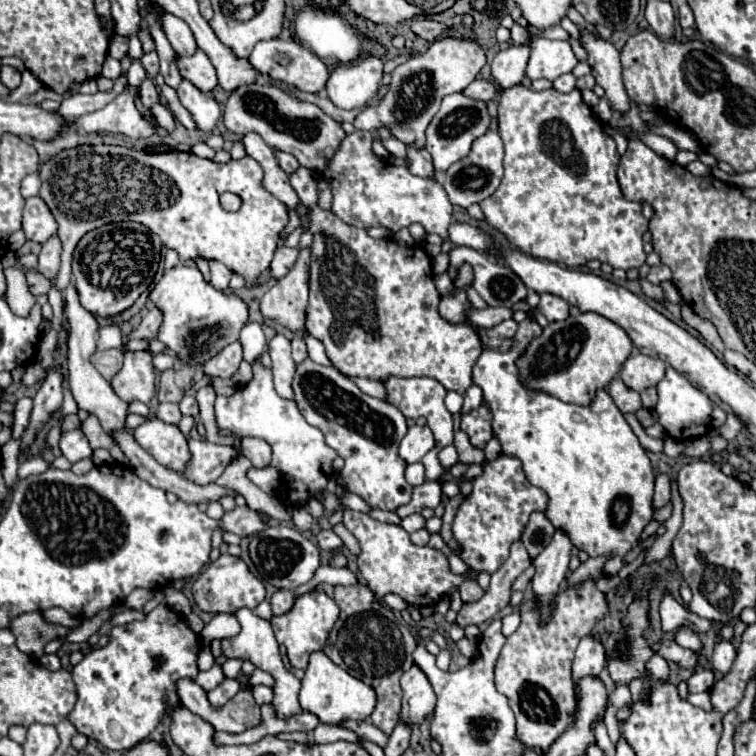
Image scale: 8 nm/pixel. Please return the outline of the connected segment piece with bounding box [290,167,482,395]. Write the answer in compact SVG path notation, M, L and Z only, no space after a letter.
M298 167L294 173L290 173L290 185L294 187L294 191L298 193L300 201L310 209L310 227L308 231L314 235L314 243L312 243L312 265L310 265L310 305L308 305L308 321L306 321L306 329L312 337L320 339L324 345L326 345L326 353L328 357L332 359L332 363L336 365L338 371L342 371L344 375L358 375L358 377L368 377L368 379L374 379L374 381L382 381L390 375L396 375L396 377L434 377L438 379L448 391L456 391L460 395L466 393L466 389L472 385L472 367L478 359L478 355L482 353L482 345L480 345L480 339L478 335L474 333L474 329L470 325L452 325L448 321L444 321L440 315L438 315L438 299L440 299L440 293L438 289L434 287L434 281L432 281L432 263L430 263L430 257L428 253L424 251L422 253L422 247L400 247L394 239L372 239L368 237L368 233L364 229L358 229L358 227L352 227L352 225L346 225L342 219L338 219L332 211L322 211L316 201L318 201L318 189L316 189L316 175L306 169L306 167Z

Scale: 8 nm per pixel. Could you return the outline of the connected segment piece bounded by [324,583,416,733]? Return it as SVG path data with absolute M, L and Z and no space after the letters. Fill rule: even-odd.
M336 585L334 587L334 601L340 607L340 619L336 621L334 629L330 631L330 637L326 641L324 653L340 665L350 675L358 677L360 681L374 687L378 695L378 705L374 713L370 715L372 723L382 729L384 733L390 733L398 721L400 721L400 701L402 701L402 689L400 689L400 675L412 667L412 651L416 649L416 639L410 633L410 629L396 621L390 607L380 603L374 593L362 585Z

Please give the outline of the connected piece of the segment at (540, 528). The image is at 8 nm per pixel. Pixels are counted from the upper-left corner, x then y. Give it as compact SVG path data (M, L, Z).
M544 513L530 515L530 521L528 521L520 541L524 543L524 547L528 549L532 559L546 547L546 543L550 543L550 535L554 535L554 531L556 529L552 527L552 523L546 519Z

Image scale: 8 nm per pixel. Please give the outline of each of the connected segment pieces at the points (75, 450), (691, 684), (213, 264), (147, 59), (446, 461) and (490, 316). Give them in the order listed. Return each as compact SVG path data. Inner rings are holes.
M80 429L62 433L62 437L60 437L60 449L62 449L62 455L70 463L76 463L80 459L92 457L92 449L88 445L88 439L84 437L84 433Z
M696 667L692 677L688 679L688 691L698 693L698 691L708 691L714 685L714 673L712 669L706 667Z
M210 261L210 283L212 283L214 287L218 287L220 291L228 289L230 275L232 275L232 271L226 269L222 263L218 263L218 261Z
M148 51L148 53L144 53L144 55L140 57L140 63L142 63L142 67L146 69L148 77L156 77L156 75L158 75L160 65L158 65L158 55L156 55L156 51Z
M446 445L446 447L442 447L440 453L438 453L438 459L440 459L440 465L442 465L444 469L450 469L450 467L458 461L456 447L454 447L454 445Z
M488 307L488 309L482 309L482 311L472 309L470 323L480 325L480 327L494 327L502 319L510 319L510 317L512 317L512 309L508 309L508 307Z

